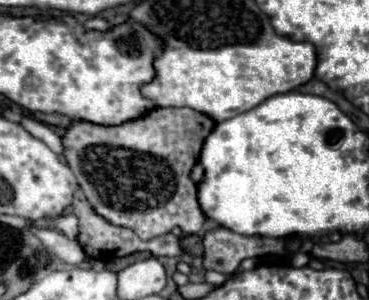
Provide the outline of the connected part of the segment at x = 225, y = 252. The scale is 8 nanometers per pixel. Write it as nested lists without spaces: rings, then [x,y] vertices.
[[[217,228],[205,234],[205,262],[207,270],[217,270],[221,274],[231,274],[237,270],[241,260],[257,258],[267,254],[281,254],[283,242],[277,238],[263,236],[243,236],[227,228]]]

